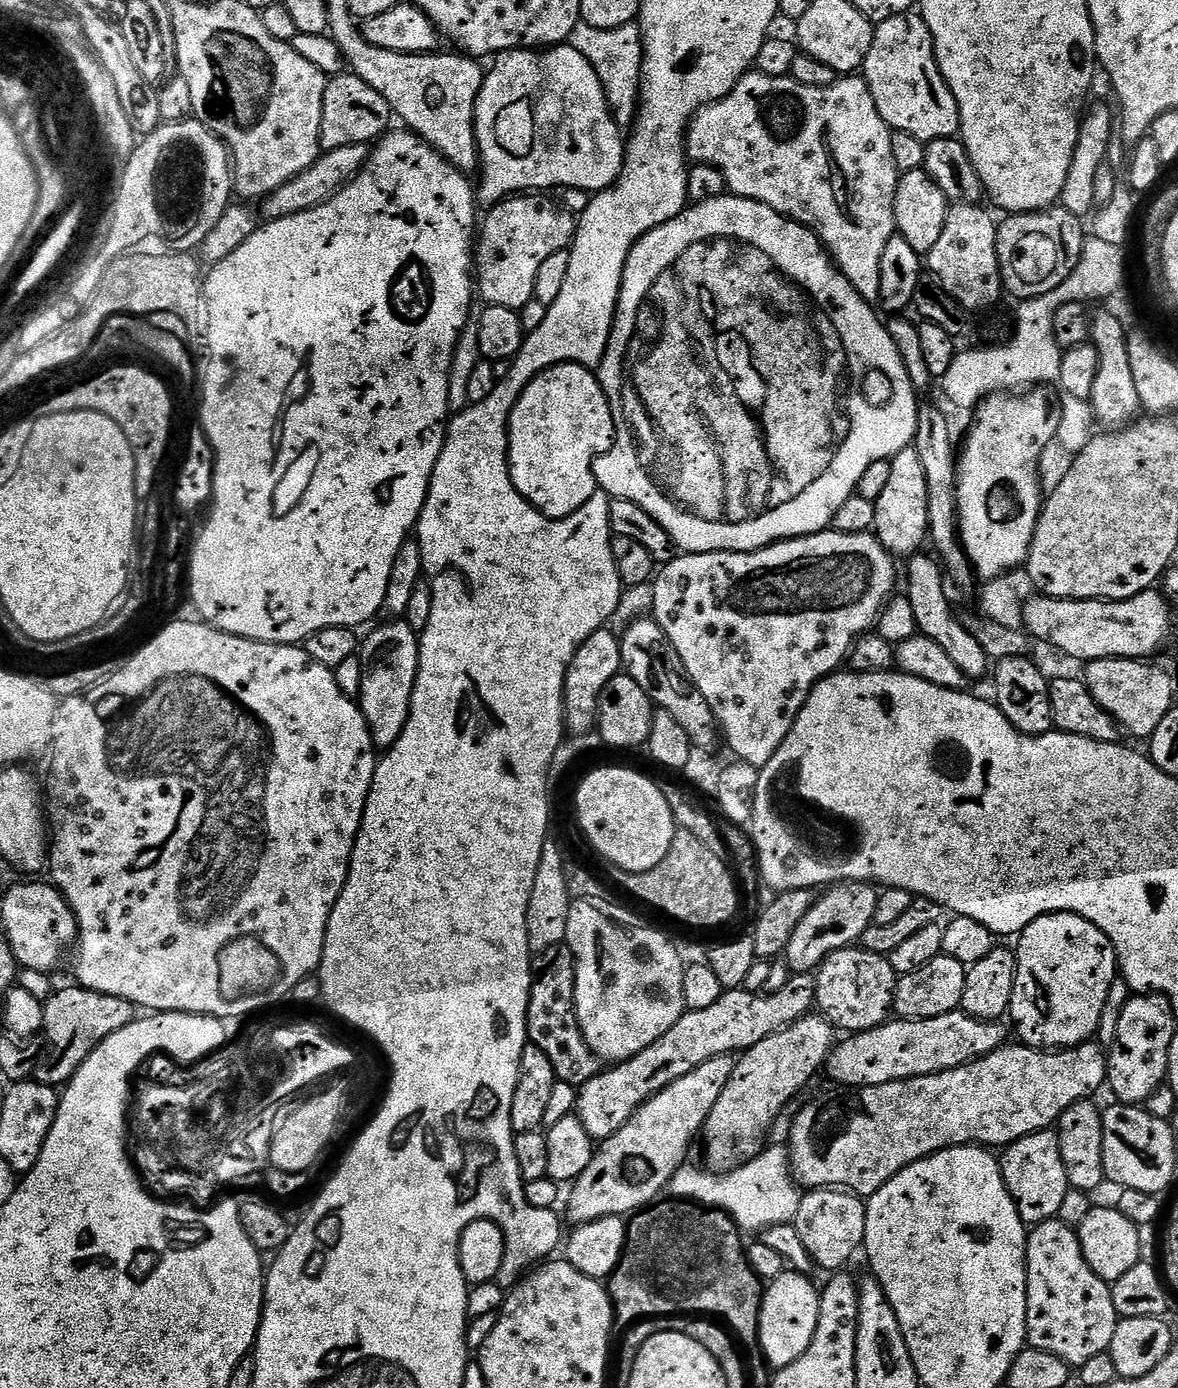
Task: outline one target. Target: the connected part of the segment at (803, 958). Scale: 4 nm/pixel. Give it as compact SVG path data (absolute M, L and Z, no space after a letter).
M845 880L831 885L825 892L828 892L825 896L817 895L816 905L809 910L806 918L802 918L802 922L798 922L798 930L794 930L783 950L783 959L793 973L811 973L831 952L855 945L860 935L873 924L874 910L880 897L875 883Z

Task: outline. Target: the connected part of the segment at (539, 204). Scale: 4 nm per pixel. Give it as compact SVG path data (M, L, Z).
M517 194L495 206L489 207L488 217L483 217L478 228L478 243L474 248L474 280L478 292L484 295L485 305L506 306L519 310L535 294L535 275L542 262L558 251L567 249L576 236L577 217L571 216L560 204L547 200L544 194Z

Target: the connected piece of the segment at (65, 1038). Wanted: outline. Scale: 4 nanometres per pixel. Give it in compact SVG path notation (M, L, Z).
M71 986L53 991L52 995L45 1001L44 1026L42 1035L46 1041L46 1059L34 1079L37 1084L50 1084L53 1086L67 1085L74 1073L90 1058L92 1051L100 1045L110 1034L116 1034L122 1030L122 1026L130 1026L130 1022L137 1019L138 1009L135 1004L126 1002L126 998L114 998L110 994L98 994L89 988Z

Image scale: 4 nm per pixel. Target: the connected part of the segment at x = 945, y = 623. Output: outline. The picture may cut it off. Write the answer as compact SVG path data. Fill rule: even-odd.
M916 554L907 561L908 564L908 589L906 595L910 606L914 606L914 618L916 619L917 629L923 635L929 636L942 650L946 650L946 655L962 670L962 674L969 680L976 680L979 676L989 675L990 661L986 650L966 630L961 617L952 613L952 604L948 601L948 592L944 589L945 577L942 575L942 568L935 559L924 556L925 554ZM940 574L942 577L940 577ZM989 667L989 668L988 668Z

